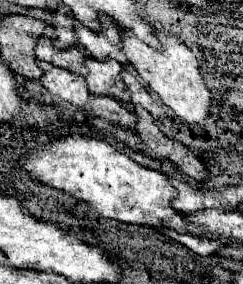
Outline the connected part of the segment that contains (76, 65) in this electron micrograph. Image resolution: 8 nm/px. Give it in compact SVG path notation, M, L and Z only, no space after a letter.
M76 47L68 49L52 49L40 55L44 61L50 61L56 67L64 67L68 71L74 71L78 75L88 75L88 69L84 65L84 53Z

